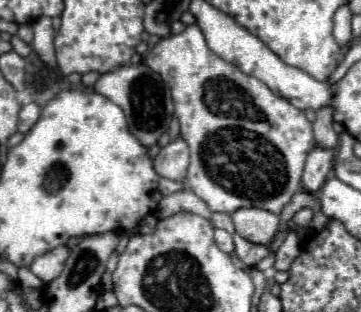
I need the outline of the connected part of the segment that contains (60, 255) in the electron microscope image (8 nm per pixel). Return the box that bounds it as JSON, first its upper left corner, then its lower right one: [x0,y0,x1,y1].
[30,246,68,284]

